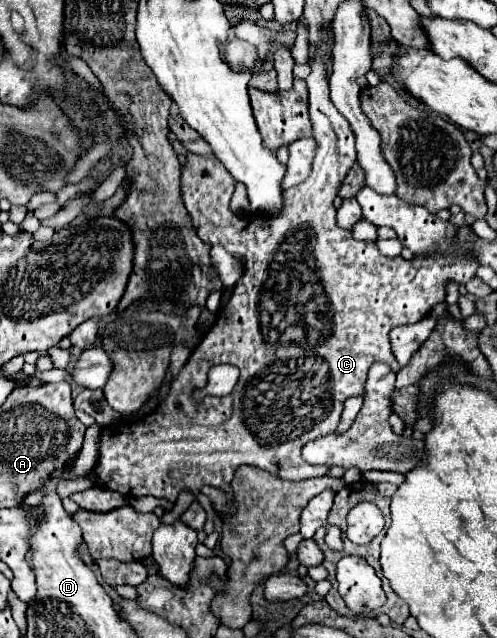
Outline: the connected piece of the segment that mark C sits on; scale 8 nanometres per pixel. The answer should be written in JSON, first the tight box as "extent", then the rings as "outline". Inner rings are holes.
{"extent":[57,56,479,516],"outline":[[[319,56],[315,62],[309,62],[311,64],[311,74],[307,78],[307,86],[309,86],[309,116],[311,116],[311,126],[313,126],[313,140],[317,142],[317,150],[315,150],[315,158],[313,158],[313,170],[309,174],[309,178],[305,182],[301,182],[299,186],[293,186],[293,188],[287,188],[285,190],[285,208],[281,210],[279,216],[275,218],[261,218],[261,216],[247,216],[247,218],[237,218],[231,210],[229,210],[229,200],[233,196],[233,190],[235,190],[236,181],[231,178],[231,174],[221,166],[221,162],[217,158],[213,158],[213,154],[191,154],[187,152],[185,158],[187,158],[187,164],[181,168],[181,198],[183,198],[183,204],[189,212],[189,216],[193,218],[193,224],[195,224],[195,230],[197,230],[197,236],[215,246],[215,244],[221,244],[227,252],[233,252],[237,256],[241,256],[245,260],[245,276],[241,276],[241,280],[237,282],[237,288],[233,290],[233,296],[231,300],[227,302],[227,306],[221,310],[221,316],[217,316],[217,322],[213,324],[213,328],[209,330],[209,334],[205,334],[205,338],[201,340],[201,344],[193,350],[193,354],[189,356],[189,360],[185,362],[185,366],[179,370],[179,374],[175,376],[175,380],[171,382],[171,388],[167,392],[167,396],[163,398],[163,402],[149,414],[145,416],[143,420],[137,420],[137,422],[117,422],[113,426],[105,426],[105,430],[101,430],[99,434],[99,440],[101,440],[101,446],[99,446],[99,460],[97,460],[97,466],[85,474],[85,476],[79,476],[79,478],[67,478],[63,482],[59,482],[57,486],[57,494],[59,498],[67,498],[71,496],[73,492],[83,492],[83,490],[89,490],[95,486],[101,486],[101,488],[109,488],[109,490],[117,490],[121,494],[131,494],[131,496],[153,496],[153,498],[165,498],[169,502],[177,502],[181,490],[199,490],[203,486],[215,486],[219,488],[221,492],[225,492],[227,496],[227,504],[231,506],[229,508],[229,516],[235,514],[235,506],[233,506],[233,496],[231,496],[231,480],[233,480],[233,474],[239,466],[243,464],[251,464],[251,466],[257,466],[261,470],[269,470],[271,474],[279,474],[279,478],[283,480],[307,480],[307,478],[319,478],[319,476],[325,476],[331,468],[329,466],[313,466],[313,464],[307,464],[305,460],[301,460],[301,448],[311,442],[311,440],[317,440],[317,438],[323,438],[325,434],[331,434],[335,432],[337,424],[339,424],[339,418],[341,418],[341,412],[343,412],[343,404],[347,398],[355,396],[355,394],[363,394],[365,390],[365,380],[367,380],[367,372],[369,372],[369,366],[373,362],[385,362],[395,374],[401,370],[401,366],[397,364],[397,360],[393,358],[393,352],[391,352],[391,346],[389,346],[389,332],[393,326],[403,326],[403,324],[415,324],[419,320],[423,320],[431,308],[445,300],[445,288],[449,282],[459,282],[459,284],[465,284],[469,278],[475,276],[479,264],[473,260],[473,258],[455,258],[453,254],[433,254],[433,256],[415,256],[413,260],[403,260],[401,256],[397,258],[387,258],[383,256],[379,250],[377,250],[377,244],[375,242],[359,242],[351,236],[351,230],[341,230],[337,224],[335,224],[335,208],[333,208],[333,198],[337,196],[337,190],[347,174],[347,170],[353,166],[355,158],[357,158],[357,152],[355,152],[355,138],[353,138],[353,130],[349,130],[349,122],[345,122],[345,118],[337,112],[337,108],[333,106],[331,98],[329,98],[329,84],[325,80],[325,74],[327,74],[327,62],[329,58],[327,56]],[[215,364],[233,364],[241,370],[241,376],[239,376],[239,382],[235,384],[233,392],[239,392],[239,408],[253,408],[253,416],[247,418],[247,424],[245,420],[233,420],[233,410],[235,410],[235,396],[233,392],[229,394],[231,398],[231,416],[229,420],[223,424],[223,398],[217,398],[217,396],[205,396],[203,400],[193,400],[193,388],[195,390],[203,390],[207,386],[207,372],[211,366]]]}

